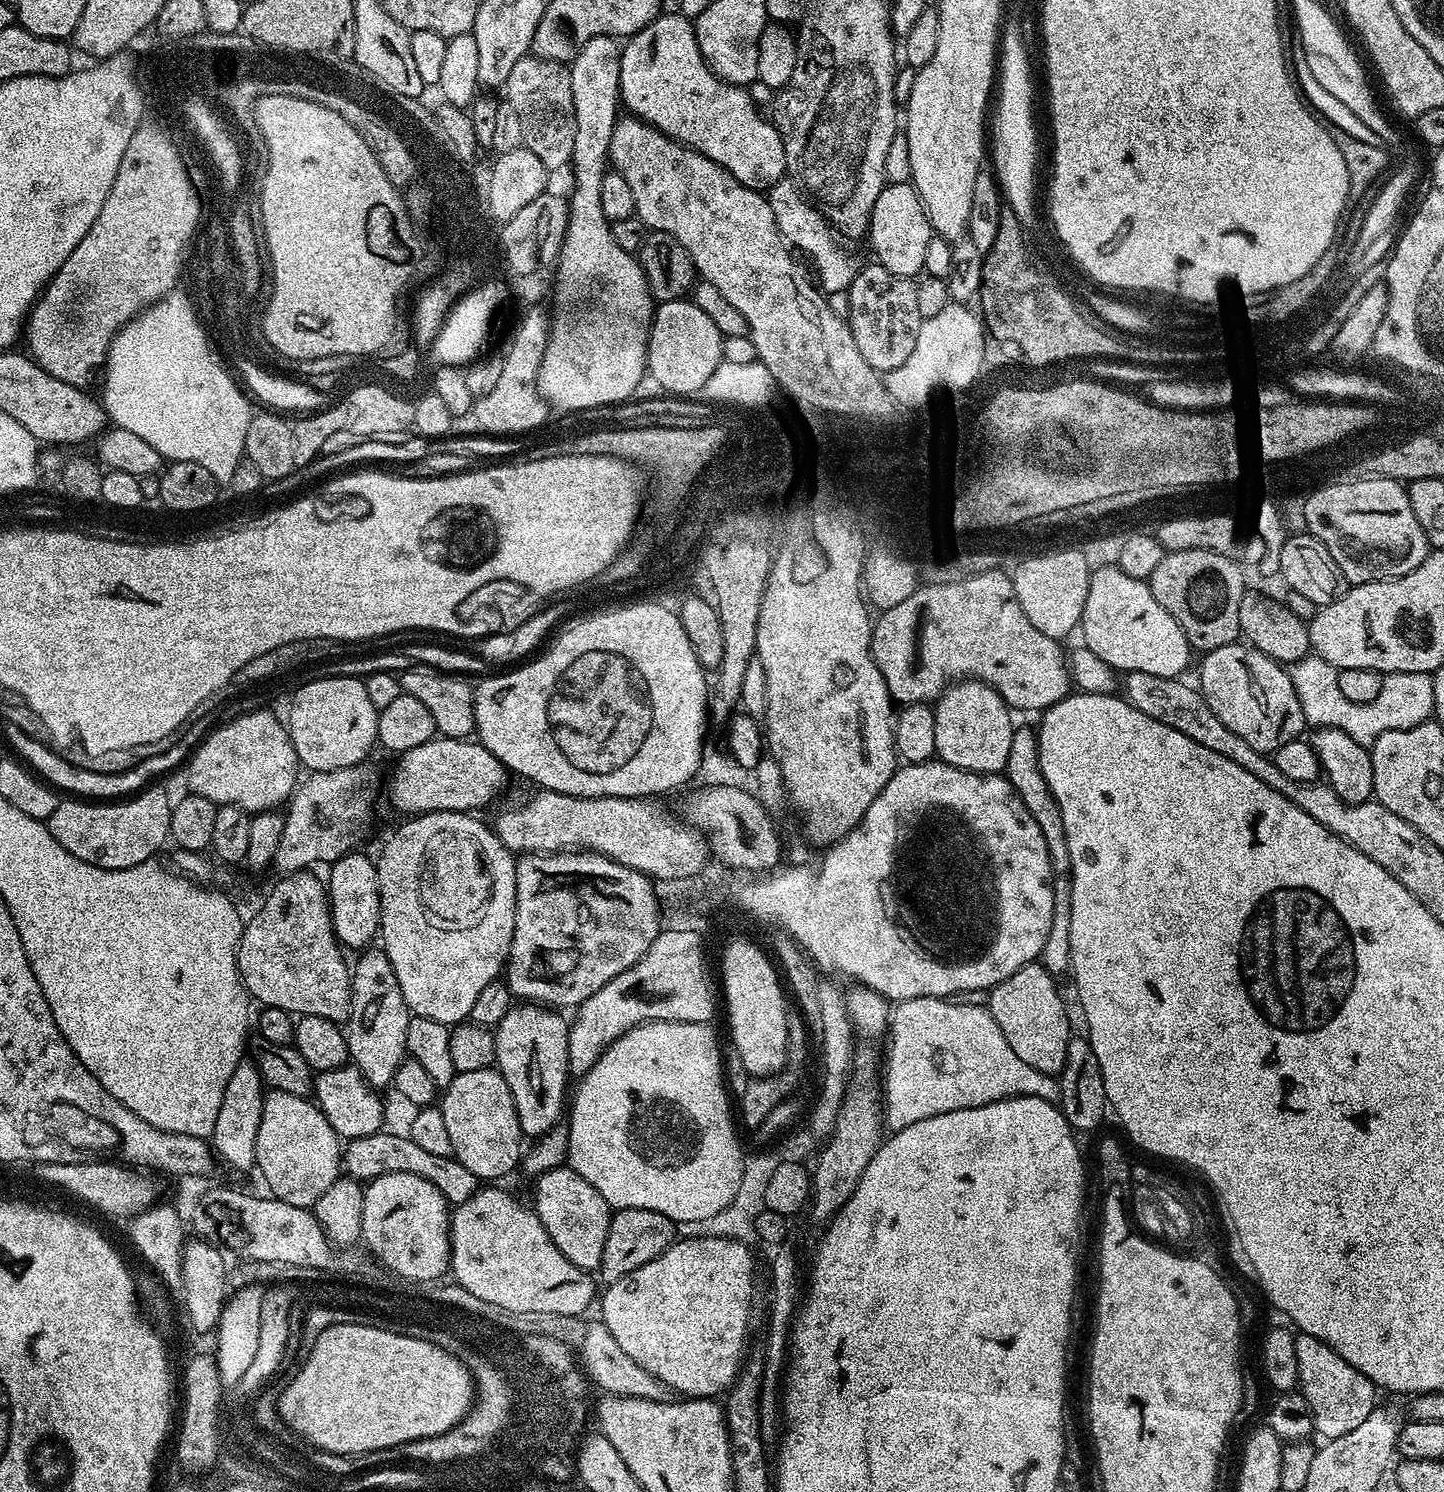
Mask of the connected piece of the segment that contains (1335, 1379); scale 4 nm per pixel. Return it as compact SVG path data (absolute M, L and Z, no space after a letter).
M1296 1336L1294 1354L1298 1354L1298 1390L1306 1398L1312 1415L1312 1426L1317 1433L1321 1432L1324 1440L1342 1438L1342 1434L1350 1434L1378 1407L1378 1389L1366 1374L1354 1370L1346 1358L1342 1358L1326 1342L1318 1342L1318 1338Z

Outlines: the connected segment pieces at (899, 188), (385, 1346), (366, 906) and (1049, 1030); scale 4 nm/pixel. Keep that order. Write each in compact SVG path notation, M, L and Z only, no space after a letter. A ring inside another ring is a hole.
M885 183L878 194L878 202L874 202L866 233L866 240L872 243L872 252L876 255L873 256L875 263L890 270L890 274L919 277L924 272L926 246L930 246L933 235L932 223L928 220L922 198L911 183Z
M333 1322L324 1328L311 1359L296 1369L296 1377L280 1392L280 1418L297 1437L309 1440L313 1449L344 1457L394 1448L450 1431L467 1415L474 1399L473 1378L465 1361L428 1340L353 1322Z
M353 850L342 858L333 860L327 872L328 905L332 908L332 925L337 940L348 950L367 949L377 939L380 930L380 891L376 860L363 856L360 850Z
M1033 962L1014 970L1010 978L993 986L988 992L986 1007L994 1022L1002 1026L1002 1034L1006 1034L1006 1042L1010 1042L1014 1054L1018 1054L1026 1066L1034 1066L1034 1070L1042 1070L1042 1074L1059 1077L1066 1066L1066 1046L1074 1035L1074 1029L1068 1021L1068 1008L1056 984L1043 964Z

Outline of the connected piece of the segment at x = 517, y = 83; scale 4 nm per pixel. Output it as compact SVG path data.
M529 54L518 60L504 85L505 103L516 110L520 121L523 147L537 155L550 172L556 172L572 159L577 126L574 125L571 72L567 65L556 60L538 59Z

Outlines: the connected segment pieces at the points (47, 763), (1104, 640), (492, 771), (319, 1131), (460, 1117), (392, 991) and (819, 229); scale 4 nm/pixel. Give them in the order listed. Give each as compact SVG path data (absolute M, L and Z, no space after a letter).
M7 725L5 729L6 740L15 751L13 753L27 767L36 772L46 784L57 791L63 792L64 790L66 792L63 793L87 800L120 800L143 791L144 788L155 781L154 778L174 769L178 765L181 767L196 744L195 739L177 739L170 751L152 755L128 771L122 771L118 774L98 774L97 771L90 771L86 766L76 766L68 759L46 748L47 743L45 741L28 736L17 727Z
M1115 566L1092 572L1084 607L1083 632L1083 643L1090 651L1120 674L1141 672L1158 674L1158 678L1180 678L1188 668L1188 659L1194 655L1182 626L1158 606L1158 598L1154 598L1147 583L1130 578L1130 574Z
M434 738L430 742L422 742L422 746L414 746L414 750L406 750L395 757L396 765L392 768L392 777L387 777L386 792L388 800L400 812L408 812L409 817L419 816L425 812L466 812L479 813L479 808L492 804L508 788L510 773L504 763L483 744L472 738L449 740Z
M269 1091L264 1097L262 1122L258 1126L255 1167L260 1168L268 1183L267 1191L275 1199L290 1206L311 1209L318 1198L322 1198L322 1194L326 1194L326 1190L330 1190L332 1183L342 1175L342 1141L308 1096Z
M495 1067L482 1070L466 1070L458 1072L450 1082L448 1088L443 1089L442 1099L438 1104L442 1118L446 1118L446 1131L450 1133L450 1146L452 1156L470 1174L474 1174L477 1181L496 1182L499 1176L508 1176L512 1171L517 1171L522 1160L522 1133L518 1122L518 1110L514 1106L514 1098L510 1094L510 1086L506 1086L506 1078Z
M372 946L361 951L360 956L350 968L352 977L352 1011L346 1024L348 1037L348 1054L351 1063L366 1078L366 1082L377 1090L391 1085L395 1078L395 1072L406 1059L408 1047L406 1046L406 1026L410 1019L410 1013L406 1002L402 998L402 990L398 986L398 978L394 978L394 966L390 966L390 958L384 953L383 947Z
M791 179L779 180L774 187L768 189L766 195L770 210L774 210L774 222L781 236L797 253L805 252L812 259L812 264L820 275L819 287L829 295L845 293L852 284L852 279L856 277L858 264L848 257L847 250L843 248L845 245L838 239L837 233L824 219L824 215L807 199L802 198L797 185Z

